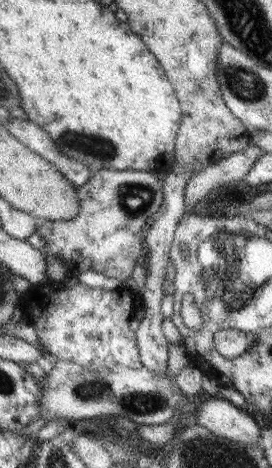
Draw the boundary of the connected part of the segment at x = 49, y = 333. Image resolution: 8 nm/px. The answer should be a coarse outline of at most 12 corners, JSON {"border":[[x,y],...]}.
{"border":[[33,285],[21,305],[57,361],[139,369],[136,293]]}

